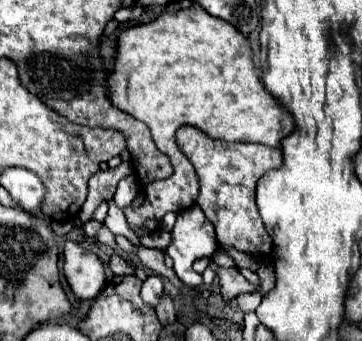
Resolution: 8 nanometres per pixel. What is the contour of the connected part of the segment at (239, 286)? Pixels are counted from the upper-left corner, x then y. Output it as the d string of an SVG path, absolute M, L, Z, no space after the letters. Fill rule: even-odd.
M218 268L216 270L218 274L218 280L220 280L220 294L224 298L224 302L230 302L232 298L236 298L238 294L244 294L244 292L258 292L258 286L250 284L236 268Z

